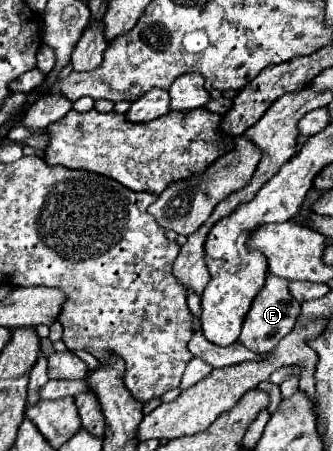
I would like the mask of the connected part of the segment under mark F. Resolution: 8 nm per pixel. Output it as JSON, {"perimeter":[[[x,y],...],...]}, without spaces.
{"perimeter":[[[268,274],[264,290],[260,290],[260,294],[254,298],[252,308],[250,308],[246,320],[244,320],[242,334],[240,334],[238,342],[242,346],[248,346],[248,350],[258,352],[258,354],[270,352],[276,346],[276,342],[280,338],[284,338],[292,330],[292,326],[296,324],[298,316],[300,316],[300,302],[296,302],[292,298],[292,294],[288,290],[288,280],[278,278],[274,274]]]}

